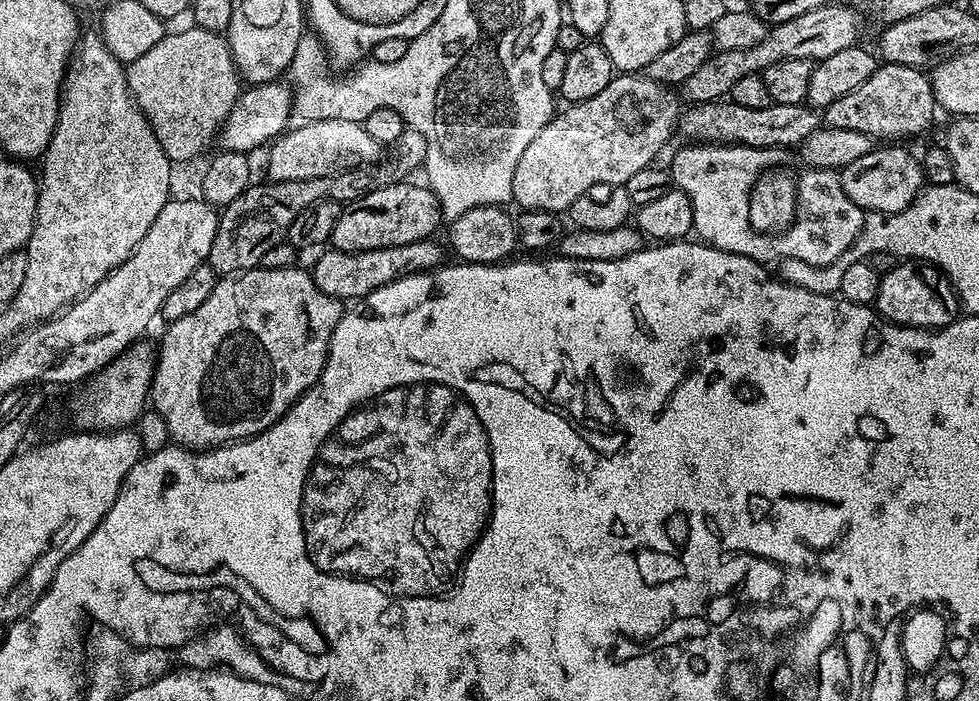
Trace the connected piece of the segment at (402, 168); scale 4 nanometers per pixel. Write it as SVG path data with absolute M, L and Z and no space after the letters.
M405 127L403 134L391 145L392 157L381 158L374 164L364 164L360 168L342 170L338 174L330 174L326 178L302 178L286 182L253 183L241 196L234 198L228 207L219 213L218 230L214 234L214 246L210 246L207 263L221 277L244 272L247 268L259 265L262 254L273 246L285 243L290 225L306 206L314 206L314 202L333 200L342 206L353 204L360 196L370 194L379 188L407 181L412 171L419 169L424 163L426 154L426 138L418 134L418 130Z

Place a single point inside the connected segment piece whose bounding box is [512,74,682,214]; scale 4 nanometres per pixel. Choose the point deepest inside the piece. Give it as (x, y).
(606, 139)

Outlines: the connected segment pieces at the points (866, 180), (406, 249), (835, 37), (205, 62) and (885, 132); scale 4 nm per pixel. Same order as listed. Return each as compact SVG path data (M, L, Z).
M886 144L873 148L840 172L843 190L852 202L866 212L898 213L913 203L925 185L923 163L904 147Z
M429 238L410 242L406 246L386 246L365 252L339 252L338 249L329 247L324 250L328 252L319 253L321 256L317 258L316 265L310 268L310 275L318 290L322 294L328 294L330 298L341 302L363 300L365 296L378 290L378 286L386 286L415 272L431 272L432 269L441 267L445 259L443 258L445 249L443 247L440 249L434 241L435 239Z
M825 2L822 6L818 6L818 10L806 10L806 14L798 14L798 18L790 18L790 22L773 24L766 34L766 38L762 38L762 42L758 42L758 46L750 46L750 50L716 52L702 66L698 66L698 70L694 70L694 74L690 74L690 78L684 80L682 85L683 99L685 101L692 100L688 102L693 105L720 102L731 93L734 82L738 82L738 78L746 78L746 74L754 72L763 73L766 66L774 66L774 62L782 62L782 58L802 58L803 60L819 62L830 58L830 54L838 54L838 50L851 48L857 43L856 15L858 12L855 7L846 8L842 4Z
M187 26L181 32L169 31L158 46L146 50L142 58L127 65L128 91L134 97L141 114L150 122L162 150L173 162L192 160L208 143L217 139L220 125L230 114L234 102L240 97L242 81L234 66L227 39L219 32Z
M881 63L858 90L850 90L850 94L842 94L842 98L830 102L830 106L823 109L822 120L829 128L858 130L858 134L871 136L876 142L900 142L903 136L926 131L936 112L934 90L921 69Z

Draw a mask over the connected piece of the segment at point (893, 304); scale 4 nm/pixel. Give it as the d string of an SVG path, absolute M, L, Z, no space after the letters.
M898 262L894 270L880 277L874 307L891 324L901 324L904 328L945 328L957 319L961 311L956 292L947 276L934 264L927 262Z

